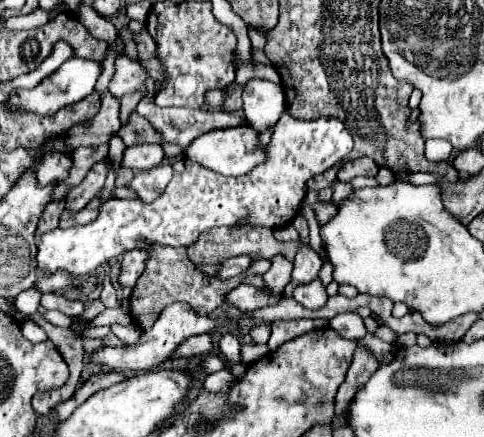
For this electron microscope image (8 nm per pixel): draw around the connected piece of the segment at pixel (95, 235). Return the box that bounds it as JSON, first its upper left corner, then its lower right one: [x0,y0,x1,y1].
[37,110,353,276]

